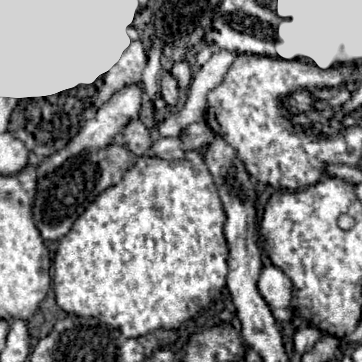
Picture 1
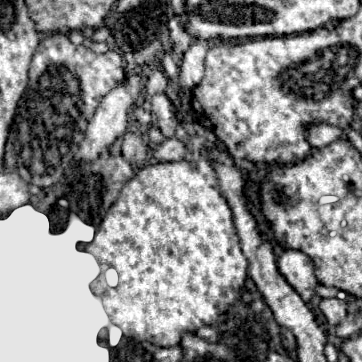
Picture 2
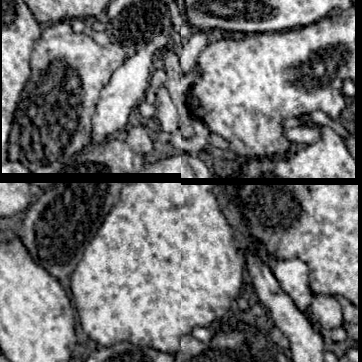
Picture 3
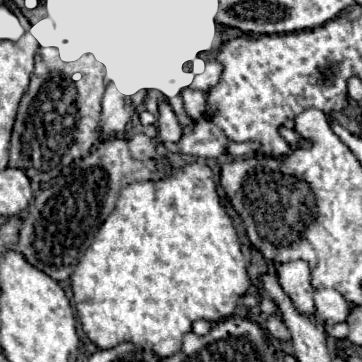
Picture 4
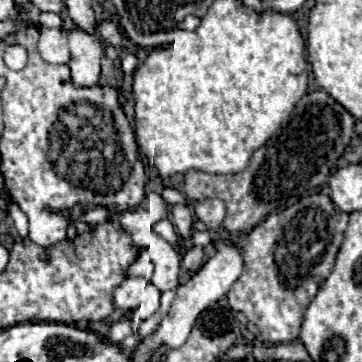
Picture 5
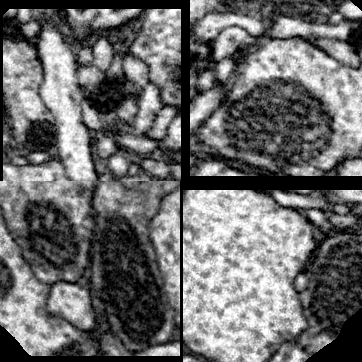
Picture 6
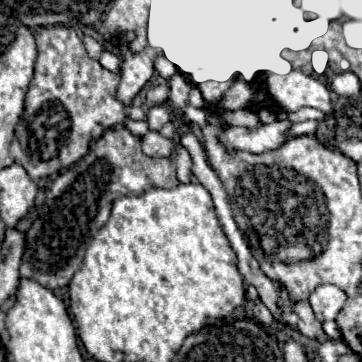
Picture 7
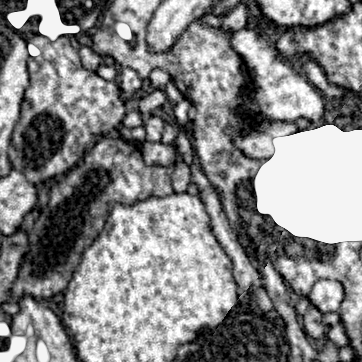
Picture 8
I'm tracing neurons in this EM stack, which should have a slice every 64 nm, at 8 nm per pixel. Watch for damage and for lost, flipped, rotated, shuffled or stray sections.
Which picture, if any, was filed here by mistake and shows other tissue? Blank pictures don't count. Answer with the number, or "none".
none

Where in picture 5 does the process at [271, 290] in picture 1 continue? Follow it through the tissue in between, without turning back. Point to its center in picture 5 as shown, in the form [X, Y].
[85, 48]

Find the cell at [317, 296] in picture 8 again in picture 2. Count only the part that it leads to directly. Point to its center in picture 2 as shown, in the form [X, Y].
[335, 311]

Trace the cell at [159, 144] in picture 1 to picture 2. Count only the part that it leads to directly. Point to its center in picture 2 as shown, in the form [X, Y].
[171, 150]

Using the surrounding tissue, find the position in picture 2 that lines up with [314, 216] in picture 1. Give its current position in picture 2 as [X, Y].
[318, 186]

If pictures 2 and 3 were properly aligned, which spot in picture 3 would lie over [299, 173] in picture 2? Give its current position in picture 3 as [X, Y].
[291, 170]

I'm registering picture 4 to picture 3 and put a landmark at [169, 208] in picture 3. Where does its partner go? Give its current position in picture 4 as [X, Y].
[170, 206]

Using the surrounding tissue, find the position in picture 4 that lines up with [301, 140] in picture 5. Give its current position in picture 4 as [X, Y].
[68, 231]

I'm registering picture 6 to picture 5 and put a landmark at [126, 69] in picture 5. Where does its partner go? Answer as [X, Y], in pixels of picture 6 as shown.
[314, 213]

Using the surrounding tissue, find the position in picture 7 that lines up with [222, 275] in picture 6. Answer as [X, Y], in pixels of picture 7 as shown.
[146, 269]

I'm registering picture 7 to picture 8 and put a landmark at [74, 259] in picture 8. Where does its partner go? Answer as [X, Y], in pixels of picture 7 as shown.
[79, 251]

